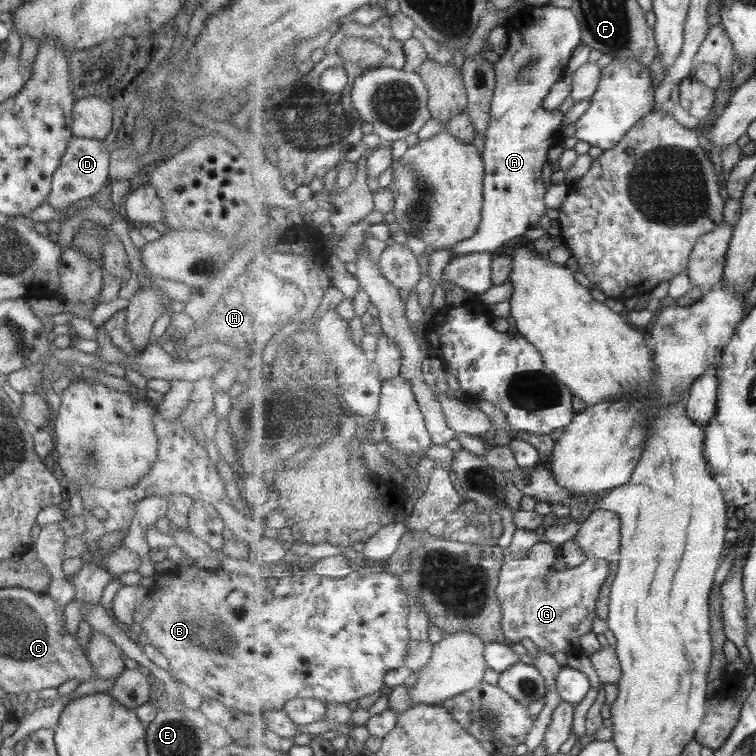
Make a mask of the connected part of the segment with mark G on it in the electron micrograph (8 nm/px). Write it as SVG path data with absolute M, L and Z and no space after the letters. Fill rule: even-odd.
M539 541L529 553L527 558L507 558L500 572L500 586L498 597L500 608L504 614L501 621L504 635L511 643L521 642L529 638L539 650L553 652L563 651L567 655L581 654L581 639L591 632L593 622L597 618L597 600L603 582L609 576L609 560L601 558L587 558L577 567L558 571L552 569L553 562L557 560L557 545L551 542Z

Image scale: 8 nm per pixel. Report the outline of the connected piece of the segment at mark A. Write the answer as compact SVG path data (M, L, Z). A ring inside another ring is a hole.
M550 4L540 7L528 6L518 14L521 22L513 22L513 50L509 50L509 54L502 55L495 62L497 84L492 104L492 117L489 119L485 134L485 149L482 153L486 168L482 221L471 238L453 246L452 256L495 252L505 242L525 236L533 228L540 228L541 217L547 212L545 194L547 194L548 184L543 178L543 166L547 163L549 150L562 138L559 127L564 124L561 121L564 112L559 109L550 111L546 109L544 103L553 86L564 77L565 68L575 48L583 43L583 27L580 19L572 11L572 7L559 8Z

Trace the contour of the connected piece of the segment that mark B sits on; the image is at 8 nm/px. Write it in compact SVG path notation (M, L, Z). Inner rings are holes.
M191 565L182 570L177 567L168 572L155 574L154 586L149 602L152 607L149 615L141 621L140 628L145 642L152 644L168 660L168 671L182 685L196 690L203 699L213 699L219 701L224 707L235 709L249 714L264 714L268 710L283 710L289 701L296 698L313 698L327 704L347 704L355 702L359 698L365 698L369 694L382 692L385 687L385 676L387 672L406 666L409 645L412 642L412 632L409 628L410 619L410 597L401 586L401 579L389 570L373 572L373 570L360 569L349 573L346 577L323 576L309 571L309 576L291 576L291 578L279 578L281 580L281 594L285 600L243 600L238 604L230 603L228 600L207 600L207 598L219 598L219 588L225 592L229 588L235 588L235 582L239 584L237 588L241 590L243 596L255 596L247 592L265 592L267 584L269 588L273 586L273 580L277 577L272 573L269 578L239 578L235 574L229 574L223 570L199 570Z

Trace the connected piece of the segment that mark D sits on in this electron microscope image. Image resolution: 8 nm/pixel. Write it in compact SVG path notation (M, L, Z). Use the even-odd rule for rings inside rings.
M72 136L52 174L50 193L46 200L51 208L55 212L67 210L77 200L90 197L103 188L109 176L109 157L110 148L104 142L89 137Z

